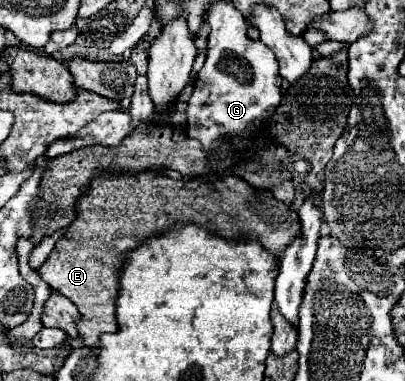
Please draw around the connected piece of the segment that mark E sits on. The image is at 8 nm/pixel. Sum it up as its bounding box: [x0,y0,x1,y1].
[39,171,301,347]

